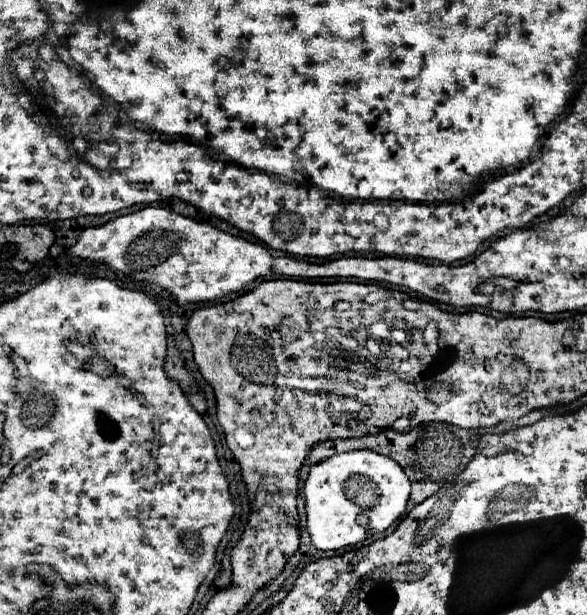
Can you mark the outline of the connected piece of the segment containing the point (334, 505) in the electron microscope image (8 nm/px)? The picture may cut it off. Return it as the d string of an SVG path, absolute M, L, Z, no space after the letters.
M355 450L347 454L335 454L327 462L313 466L305 482L305 504L307 504L307 528L317 550L339 550L355 546L373 534L385 532L403 512L411 494L411 482L401 466L373 450Z

